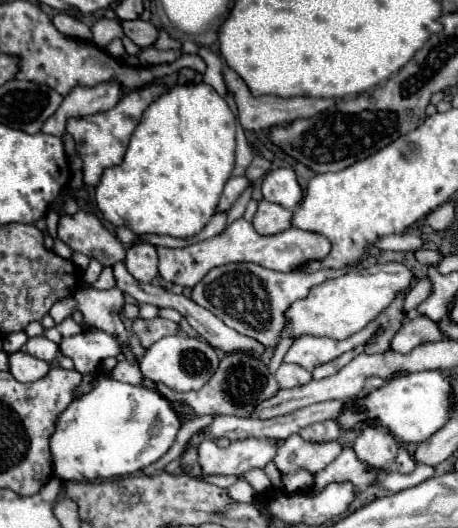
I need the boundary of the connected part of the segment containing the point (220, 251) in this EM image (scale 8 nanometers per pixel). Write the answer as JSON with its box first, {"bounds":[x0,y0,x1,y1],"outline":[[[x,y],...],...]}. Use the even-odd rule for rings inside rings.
{"bounds":[158,219,330,287],"outline":[[[238,219],[230,225],[226,225],[226,229],[220,235],[210,237],[202,243],[194,243],[194,245],[184,247],[184,249],[158,247],[158,259],[160,259],[158,271],[166,283],[194,287],[212,267],[218,267],[218,265],[250,261],[250,263],[262,265],[262,267],[272,269],[272,271],[292,271],[298,265],[304,265],[304,263],[314,261],[314,259],[322,259],[328,251],[330,251],[328,239],[318,235],[318,233],[300,231],[300,229],[286,229],[278,235],[264,237],[264,235],[258,235],[254,231],[252,223]]]}

